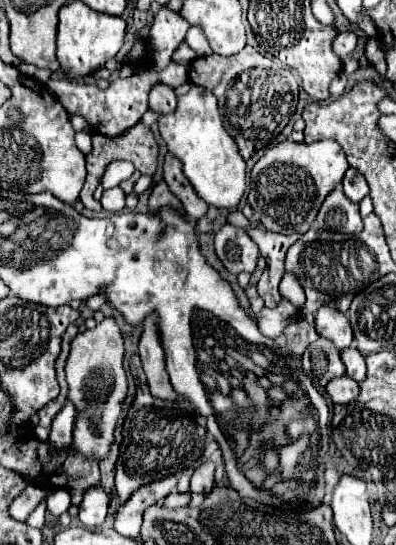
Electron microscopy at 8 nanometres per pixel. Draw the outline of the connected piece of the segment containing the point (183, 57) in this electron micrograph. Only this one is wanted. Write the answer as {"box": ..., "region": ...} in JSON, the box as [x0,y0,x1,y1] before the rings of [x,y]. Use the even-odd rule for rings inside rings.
{"box":[172,43,196,65],"region":[[[182,43],[182,45],[178,47],[178,51],[174,53],[172,61],[174,61],[174,63],[182,63],[182,65],[188,65],[190,61],[194,61],[194,57],[196,57],[196,55],[190,51],[190,47],[188,47],[186,43]]]}

